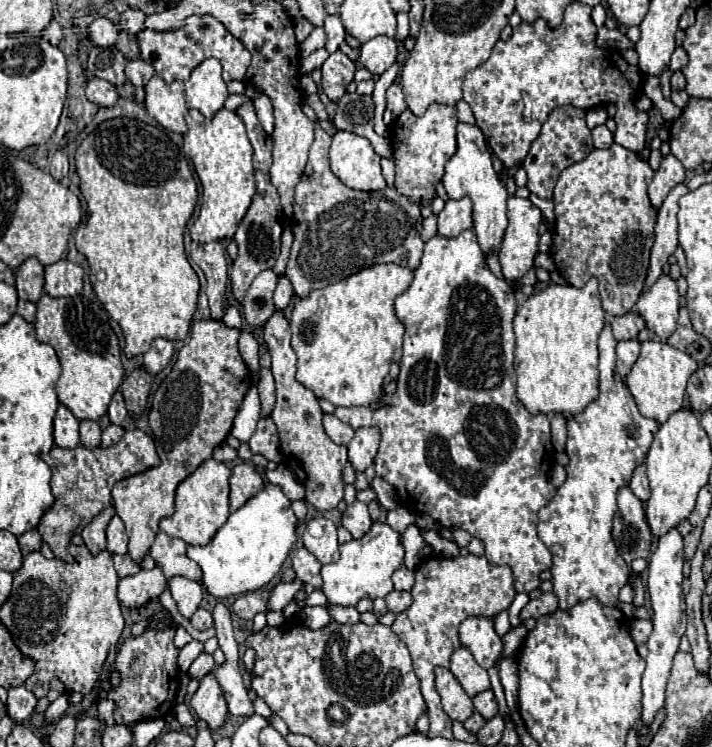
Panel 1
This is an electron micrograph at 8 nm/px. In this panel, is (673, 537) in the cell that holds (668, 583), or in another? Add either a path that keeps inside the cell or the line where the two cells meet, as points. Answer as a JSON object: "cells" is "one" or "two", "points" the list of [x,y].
{"cells":"one","points":[[671,567]]}

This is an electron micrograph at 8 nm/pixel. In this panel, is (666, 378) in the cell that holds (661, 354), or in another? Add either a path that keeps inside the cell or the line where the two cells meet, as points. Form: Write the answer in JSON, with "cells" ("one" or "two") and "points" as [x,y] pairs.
{"cells":"one","points":[[667,357]]}

